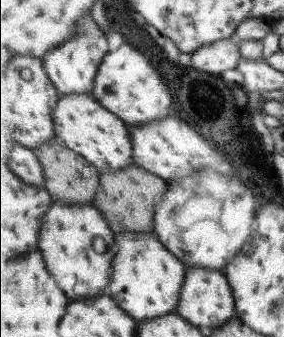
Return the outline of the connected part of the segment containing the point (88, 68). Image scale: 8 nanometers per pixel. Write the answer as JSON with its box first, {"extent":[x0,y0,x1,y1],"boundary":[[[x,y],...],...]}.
{"extent":[43,17,108,95],"boundary":[[[88,17],[80,27],[82,27],[82,33],[78,37],[74,35],[75,37],[64,46],[50,51],[43,58],[46,73],[49,74],[54,85],[57,85],[61,95],[93,93],[101,63],[104,61],[104,57],[108,55],[108,39],[106,39],[104,31],[100,29],[100,25],[92,17]]]}

